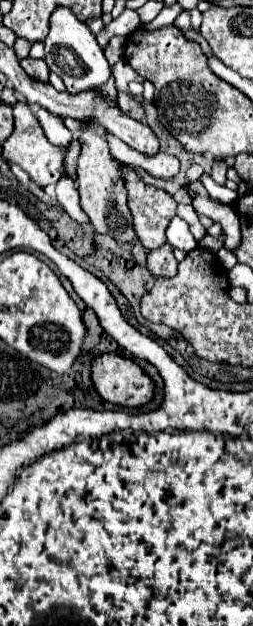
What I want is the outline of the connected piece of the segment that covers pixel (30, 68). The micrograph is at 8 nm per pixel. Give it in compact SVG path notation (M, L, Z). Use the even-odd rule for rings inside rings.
M26 57L26 59L20 59L20 65L22 69L36 81L42 81L42 83L48 83L48 65L42 61L42 59L32 59L32 57Z

